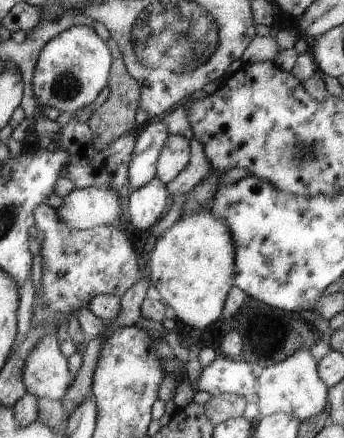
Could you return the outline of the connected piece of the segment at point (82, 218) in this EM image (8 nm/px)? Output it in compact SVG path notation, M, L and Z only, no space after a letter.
M92 186L81 190L72 190L63 198L62 204L56 209L60 215L62 223L69 225L72 229L89 230L94 226L101 226L119 221L121 211L124 210L124 200L121 195L112 188Z

